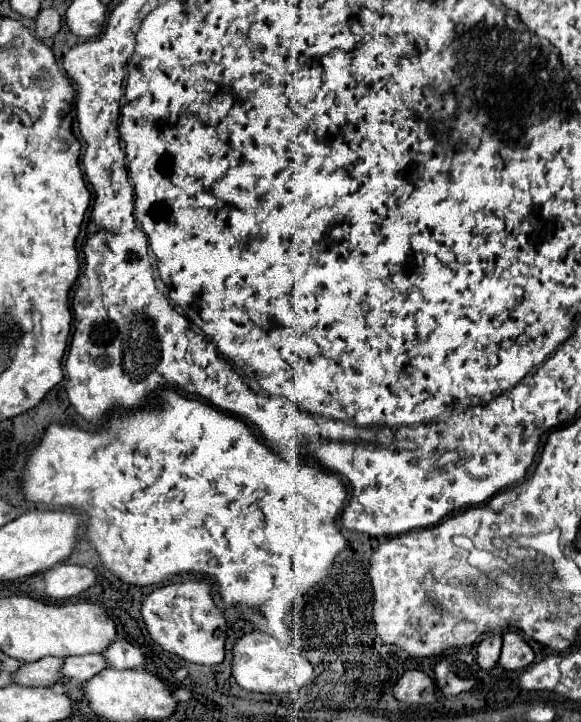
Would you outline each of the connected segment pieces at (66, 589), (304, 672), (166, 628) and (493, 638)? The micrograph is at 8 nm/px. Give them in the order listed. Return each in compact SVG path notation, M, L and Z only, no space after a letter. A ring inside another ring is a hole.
M57 564L43 574L43 580L45 580L45 594L63 600L87 590L95 582L95 572L83 566Z
M251 632L251 634L241 636L233 644L231 676L235 678L235 682L241 688L251 690L251 692L263 692L263 694L296 693L313 680L313 666L293 646L285 648L269 634Z
M185 580L153 590L143 606L141 616L149 636L167 652L193 664L221 664L225 656L225 618L215 608L209 584L203 580Z
M489 632L477 646L477 662L483 670L491 670L501 656L501 634Z

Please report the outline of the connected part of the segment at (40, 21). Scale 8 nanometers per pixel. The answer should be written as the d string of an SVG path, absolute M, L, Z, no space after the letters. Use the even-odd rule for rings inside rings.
M53 8L41 10L37 20L35 20L35 36L39 40L45 40L45 38L55 36L59 30L61 30L61 16L59 16L59 12L53 10Z

